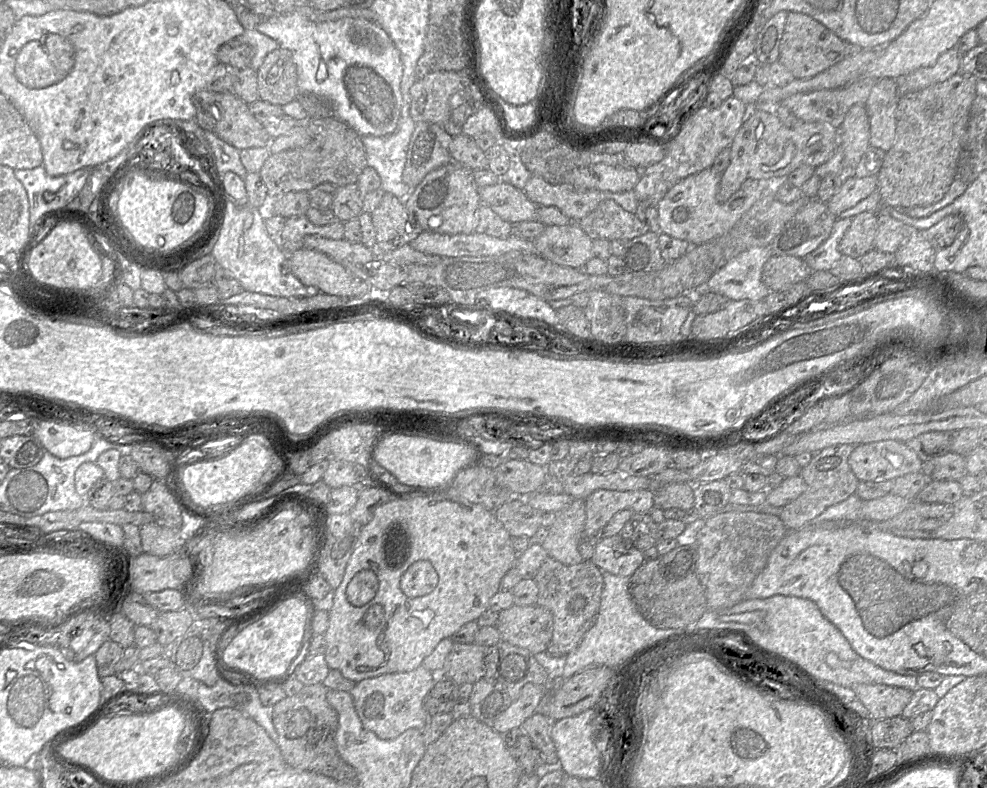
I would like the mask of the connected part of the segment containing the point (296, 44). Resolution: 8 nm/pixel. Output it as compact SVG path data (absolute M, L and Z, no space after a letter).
M298 11L262 19L257 30L277 41L288 51L297 69L299 92L311 92L325 98L333 115L349 125L360 136L386 136L398 126L402 109L402 62L398 49L389 35L375 21L364 18L342 18L336 21L317 22Z

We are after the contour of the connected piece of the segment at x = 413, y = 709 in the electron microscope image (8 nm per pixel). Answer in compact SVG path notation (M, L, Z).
M420 665L408 672L381 674L357 682L349 692L356 719L364 729L382 740L394 739L410 728L421 730L428 716L423 701L436 677L437 674Z

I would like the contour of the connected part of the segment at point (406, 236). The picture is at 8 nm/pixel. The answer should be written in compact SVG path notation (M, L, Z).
M385 192L371 218L376 231L376 249L380 253L409 244L422 232L407 211L404 199L391 193Z

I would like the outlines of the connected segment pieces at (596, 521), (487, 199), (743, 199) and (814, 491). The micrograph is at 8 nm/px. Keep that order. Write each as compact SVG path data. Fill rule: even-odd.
M598 489L585 499L586 520L584 534L599 539L599 531L622 510L650 513L654 507L651 489L617 491Z
M503 181L478 188L482 204L489 206L504 221L513 225L536 220L538 206L527 198L523 190Z
M707 168L689 175L670 188L656 205L657 230L671 237L685 240L691 246L719 238L738 223L741 217L758 201L762 191L769 184L769 182L747 180L726 202L721 203L716 199L721 174Z
M837 444L822 449L808 465L801 468L799 475L806 483L806 490L794 501L782 508L779 518L788 531L799 530L808 525L827 508L846 500L856 492L859 480L849 465L853 445Z

